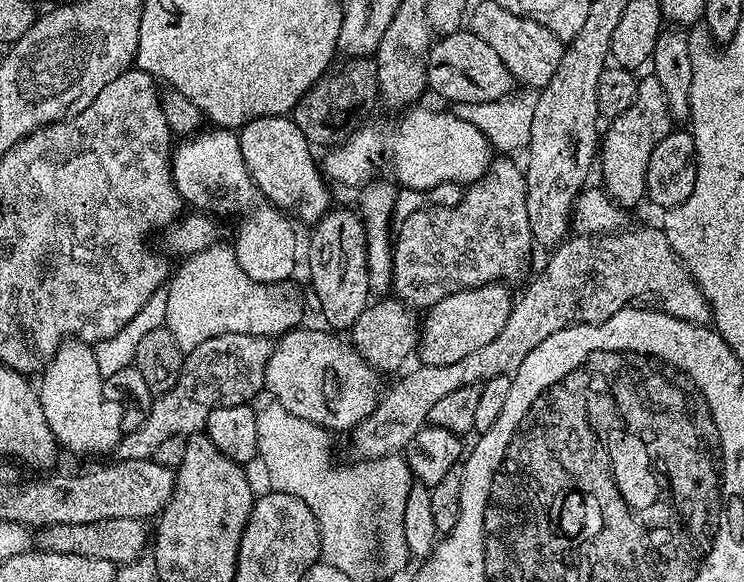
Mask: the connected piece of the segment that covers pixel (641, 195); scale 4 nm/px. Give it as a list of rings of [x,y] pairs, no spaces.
[[[651,74],[645,76],[645,80],[641,79],[636,85],[634,102],[630,106],[630,110],[626,110],[626,114],[618,114],[607,125],[608,129],[605,132],[603,129],[602,147],[598,152],[598,172],[600,168],[601,174],[604,175],[602,187],[608,193],[608,197],[625,210],[632,210],[639,200],[645,199],[646,166],[650,166],[650,154],[654,154],[654,146],[658,146],[658,142],[662,142],[662,138],[666,138],[674,131],[674,121],[666,106],[666,94],[662,94],[662,85],[656,76]]]

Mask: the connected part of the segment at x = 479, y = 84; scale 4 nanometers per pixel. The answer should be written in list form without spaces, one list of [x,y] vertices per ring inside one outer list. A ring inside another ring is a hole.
[[[459,30],[439,37],[428,49],[428,88],[436,91],[453,105],[462,103],[490,103],[511,97],[514,81],[510,70],[498,58],[491,46],[486,46],[471,30]]]

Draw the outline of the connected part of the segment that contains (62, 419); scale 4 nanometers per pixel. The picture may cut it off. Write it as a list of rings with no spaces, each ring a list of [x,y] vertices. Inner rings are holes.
[[[75,338],[61,343],[39,380],[42,414],[46,414],[46,422],[50,422],[50,430],[55,434],[56,443],[61,449],[69,448],[80,456],[115,453],[122,429],[108,421],[110,405],[102,394],[104,376],[99,373],[93,345]]]

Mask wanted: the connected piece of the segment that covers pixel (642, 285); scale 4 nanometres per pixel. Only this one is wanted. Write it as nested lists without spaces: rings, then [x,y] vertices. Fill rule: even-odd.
[[[663,227],[631,228],[610,232],[603,236],[576,234],[565,239],[564,243],[549,255],[553,256],[545,262],[544,269],[529,282],[528,289],[513,303],[510,318],[506,318],[506,326],[502,326],[502,334],[498,334],[494,342],[481,346],[479,350],[474,350],[458,362],[450,362],[450,366],[420,364],[413,372],[405,371],[399,377],[401,380],[389,392],[387,389],[381,395],[376,409],[357,428],[351,429],[352,448],[357,452],[355,455],[365,460],[377,460],[380,456],[403,453],[410,438],[414,438],[414,434],[418,434],[418,430],[428,423],[428,415],[432,407],[445,394],[451,394],[461,386],[482,385],[490,378],[512,376],[518,370],[518,366],[522,366],[526,354],[534,350],[534,346],[546,342],[550,334],[558,334],[558,330],[563,328],[569,328],[575,324],[601,324],[606,318],[618,314],[618,310],[629,306],[643,306],[654,312],[664,312],[667,316],[673,316],[691,324],[711,325],[712,307],[708,305],[708,300],[702,294],[698,282],[694,282],[694,278],[688,273],[687,266],[674,254]]]

